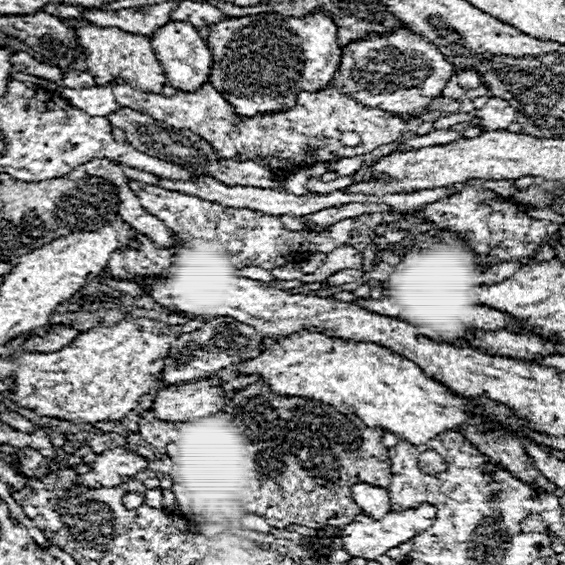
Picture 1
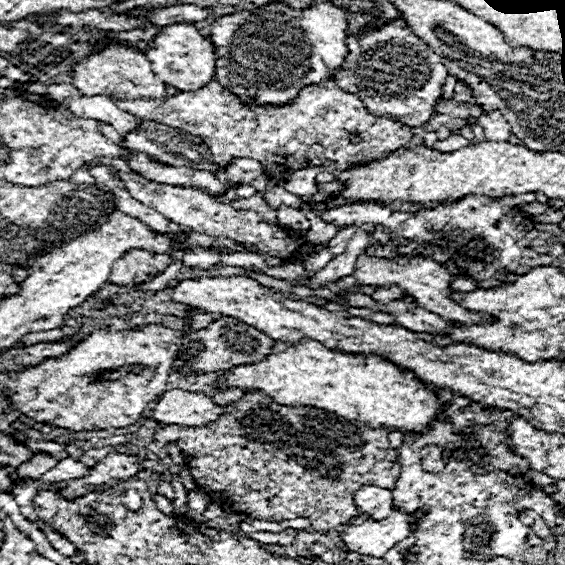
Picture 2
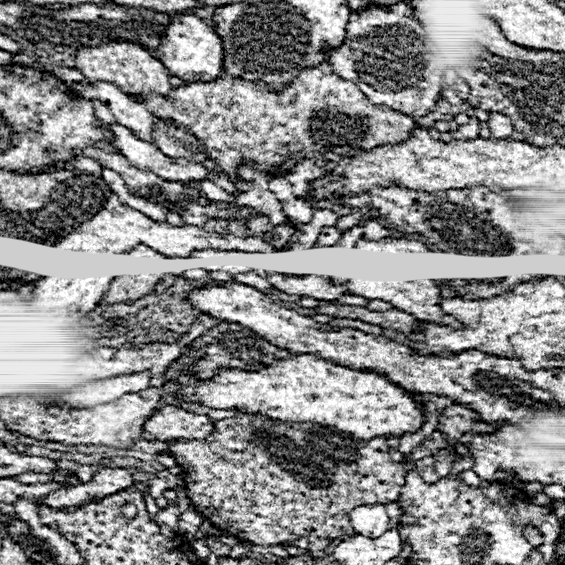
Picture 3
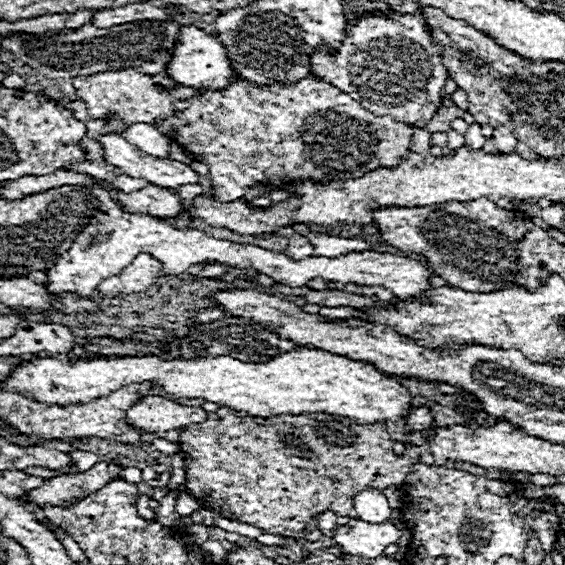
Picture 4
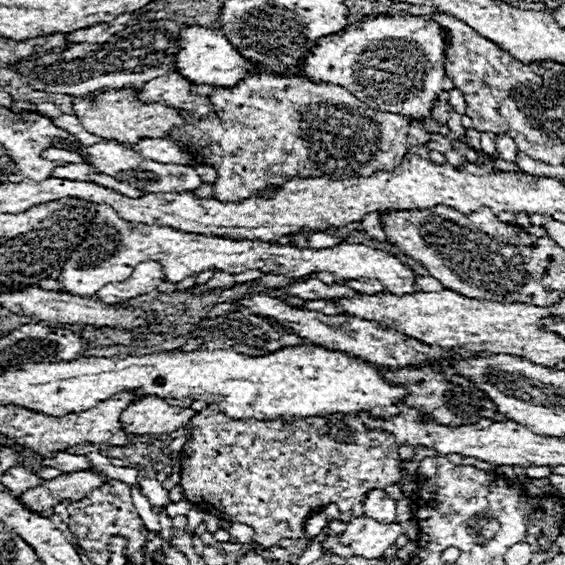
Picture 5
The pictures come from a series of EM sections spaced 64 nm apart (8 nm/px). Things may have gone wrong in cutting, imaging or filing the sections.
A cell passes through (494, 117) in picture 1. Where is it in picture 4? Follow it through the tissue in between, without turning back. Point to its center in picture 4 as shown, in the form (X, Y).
(504, 140)

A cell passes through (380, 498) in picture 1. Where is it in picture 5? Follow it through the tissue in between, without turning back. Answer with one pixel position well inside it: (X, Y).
(378, 506)

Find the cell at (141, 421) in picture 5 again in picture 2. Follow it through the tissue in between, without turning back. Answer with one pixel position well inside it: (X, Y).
(178, 408)

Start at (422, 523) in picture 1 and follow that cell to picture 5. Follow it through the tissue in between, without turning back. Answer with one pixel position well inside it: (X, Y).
(368, 539)

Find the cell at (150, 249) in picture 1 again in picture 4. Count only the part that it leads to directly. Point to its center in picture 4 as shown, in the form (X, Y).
(137, 278)

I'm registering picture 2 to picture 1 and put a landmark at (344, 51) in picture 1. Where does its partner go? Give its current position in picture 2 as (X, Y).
(351, 48)

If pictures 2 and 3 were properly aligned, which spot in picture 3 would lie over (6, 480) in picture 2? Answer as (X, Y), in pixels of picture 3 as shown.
(5, 488)

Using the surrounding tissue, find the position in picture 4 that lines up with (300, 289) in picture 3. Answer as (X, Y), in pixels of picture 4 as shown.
(301, 279)

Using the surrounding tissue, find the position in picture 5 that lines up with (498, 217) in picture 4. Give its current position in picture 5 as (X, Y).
(501, 230)

